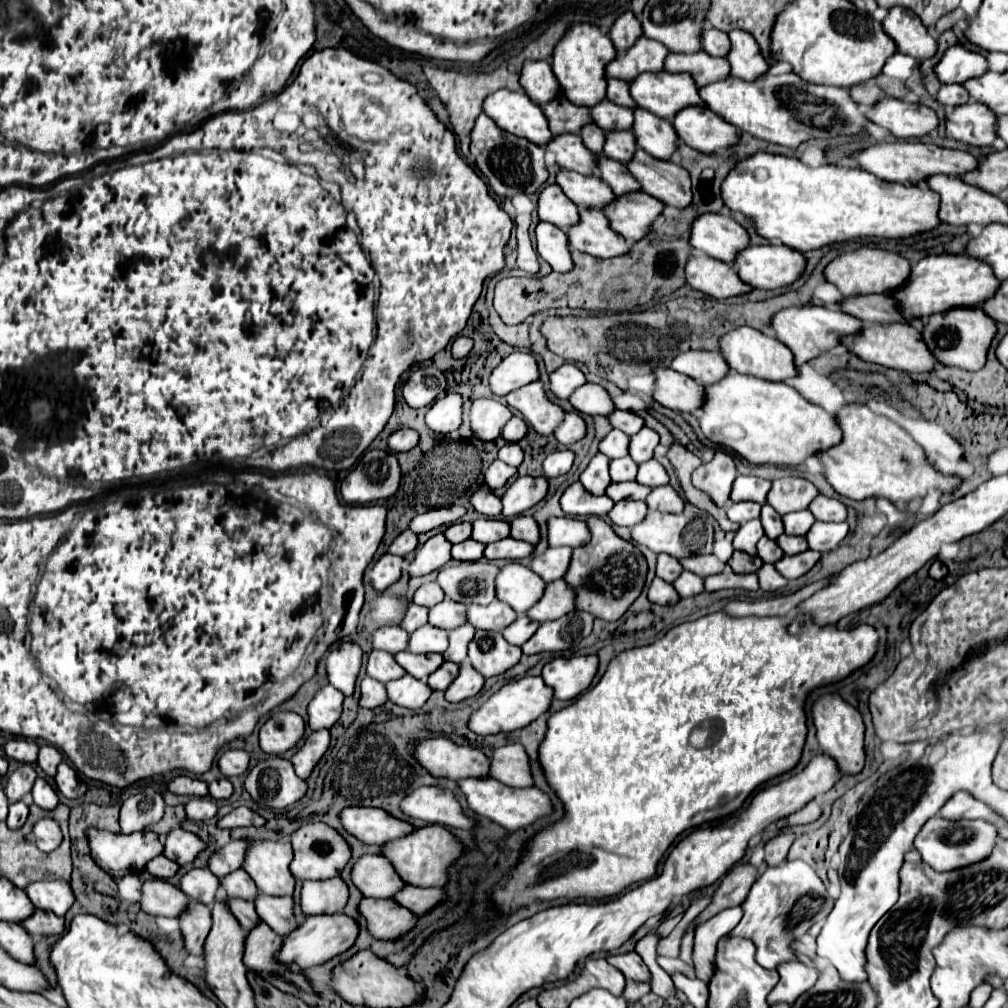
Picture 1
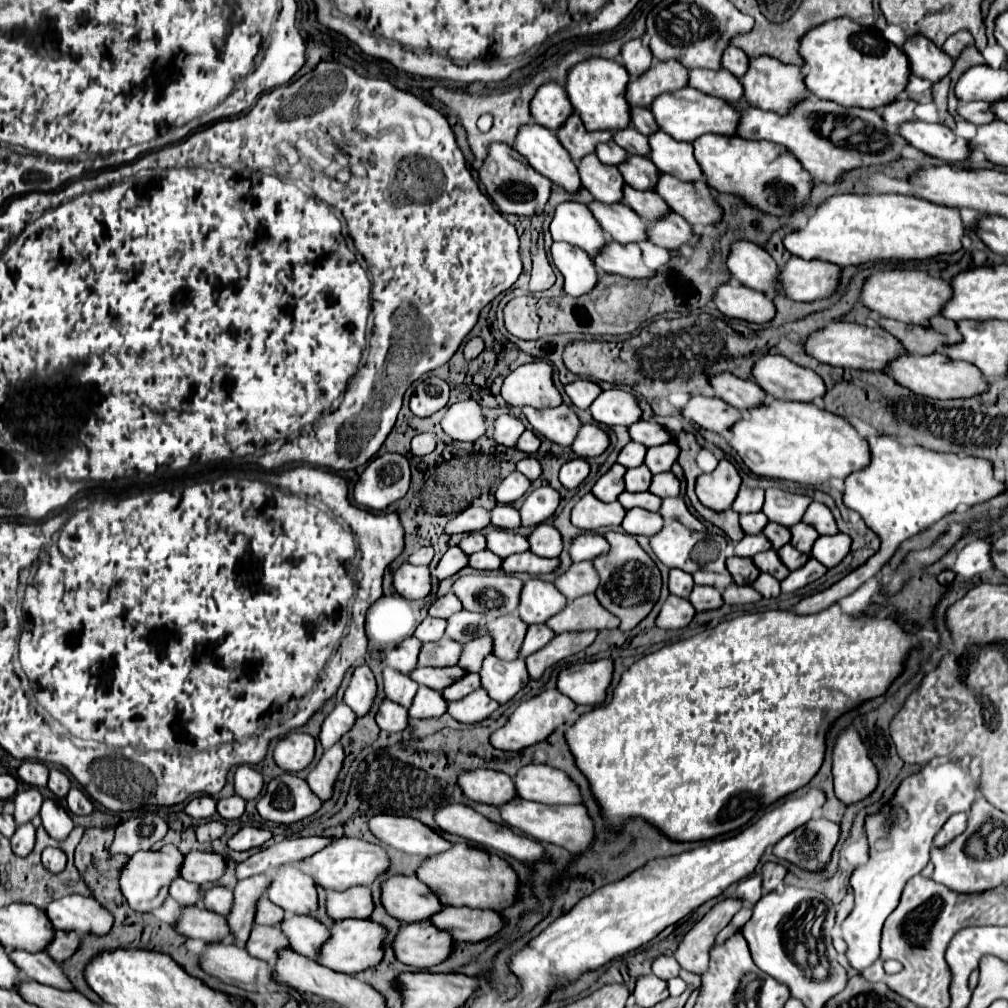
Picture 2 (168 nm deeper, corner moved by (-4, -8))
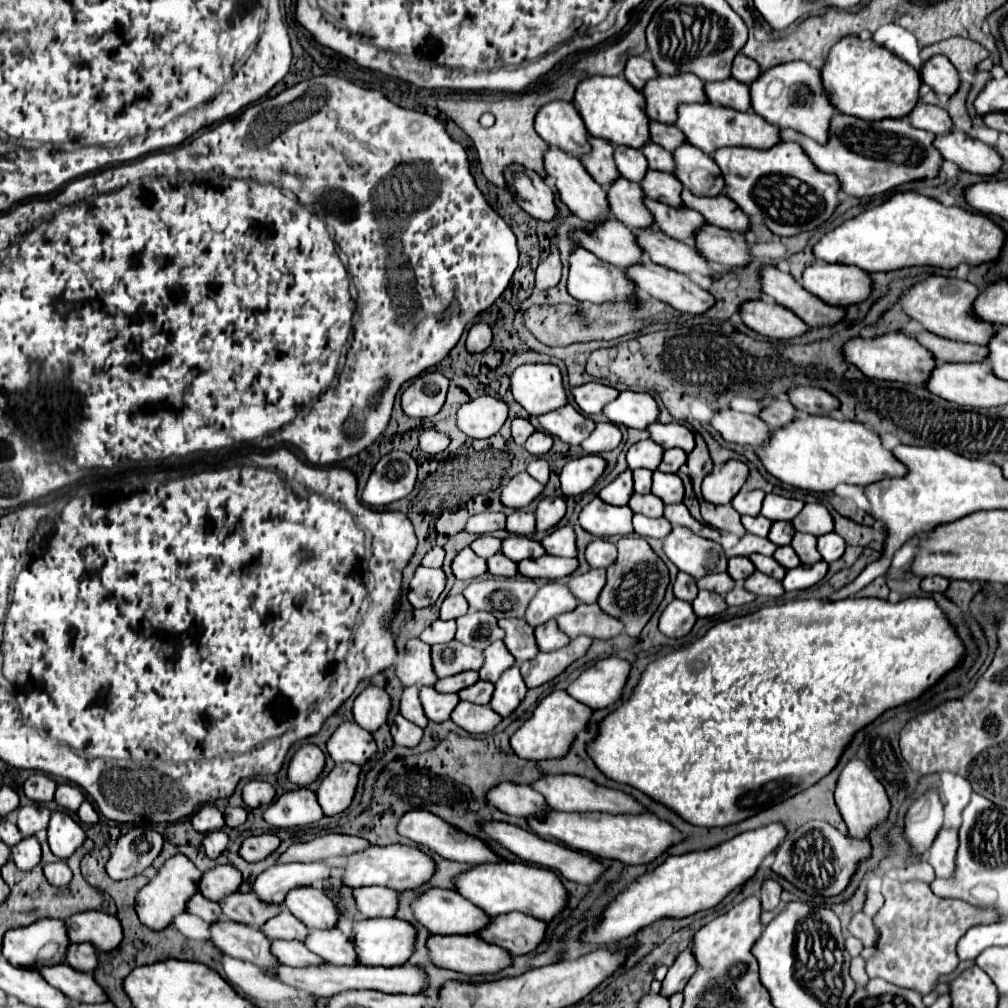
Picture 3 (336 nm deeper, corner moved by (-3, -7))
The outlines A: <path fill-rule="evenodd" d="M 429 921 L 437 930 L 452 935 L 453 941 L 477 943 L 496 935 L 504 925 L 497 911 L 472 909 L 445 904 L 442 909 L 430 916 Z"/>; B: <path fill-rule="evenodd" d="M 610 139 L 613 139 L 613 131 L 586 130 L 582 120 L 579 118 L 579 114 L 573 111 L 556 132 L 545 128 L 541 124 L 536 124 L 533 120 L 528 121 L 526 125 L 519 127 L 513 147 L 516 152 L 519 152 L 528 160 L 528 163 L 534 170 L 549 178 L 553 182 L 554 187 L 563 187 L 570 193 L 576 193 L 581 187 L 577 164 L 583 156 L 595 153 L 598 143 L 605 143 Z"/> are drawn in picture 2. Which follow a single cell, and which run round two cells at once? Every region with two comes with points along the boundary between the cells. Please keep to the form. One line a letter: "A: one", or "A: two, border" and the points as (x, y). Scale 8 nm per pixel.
A: one
B: two, border (555, 132), (557, 140), (576, 164)

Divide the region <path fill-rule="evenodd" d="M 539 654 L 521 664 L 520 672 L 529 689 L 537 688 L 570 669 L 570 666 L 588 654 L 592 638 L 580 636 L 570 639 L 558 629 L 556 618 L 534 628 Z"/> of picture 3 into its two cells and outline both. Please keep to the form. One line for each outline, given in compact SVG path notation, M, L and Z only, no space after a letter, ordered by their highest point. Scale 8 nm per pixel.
M556 618L538 625L534 628L534 634L540 652L561 649L569 645L569 642L572 641L566 633L562 633L561 629L558 629Z
M573 638L569 645L555 651L539 652L537 657L521 664L520 672L529 689L537 688L570 669L570 666L588 654L592 638Z

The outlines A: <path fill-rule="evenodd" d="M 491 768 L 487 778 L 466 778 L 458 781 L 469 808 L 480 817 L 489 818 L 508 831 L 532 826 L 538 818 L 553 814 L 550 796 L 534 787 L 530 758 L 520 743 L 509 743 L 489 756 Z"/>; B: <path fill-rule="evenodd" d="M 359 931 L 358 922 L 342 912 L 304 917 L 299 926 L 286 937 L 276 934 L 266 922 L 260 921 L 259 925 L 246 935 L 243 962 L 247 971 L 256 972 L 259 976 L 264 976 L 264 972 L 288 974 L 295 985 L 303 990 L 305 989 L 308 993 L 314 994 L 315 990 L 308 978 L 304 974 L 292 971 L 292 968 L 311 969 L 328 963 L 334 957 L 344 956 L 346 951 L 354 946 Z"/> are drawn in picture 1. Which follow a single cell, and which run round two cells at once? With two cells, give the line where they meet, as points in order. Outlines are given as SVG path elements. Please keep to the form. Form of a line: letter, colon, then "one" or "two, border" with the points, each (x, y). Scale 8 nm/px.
A: two, border (489, 777), (496, 777), (511, 787), (533, 787)
B: two, border (283, 937), (281, 947), (275, 956), (291, 968)

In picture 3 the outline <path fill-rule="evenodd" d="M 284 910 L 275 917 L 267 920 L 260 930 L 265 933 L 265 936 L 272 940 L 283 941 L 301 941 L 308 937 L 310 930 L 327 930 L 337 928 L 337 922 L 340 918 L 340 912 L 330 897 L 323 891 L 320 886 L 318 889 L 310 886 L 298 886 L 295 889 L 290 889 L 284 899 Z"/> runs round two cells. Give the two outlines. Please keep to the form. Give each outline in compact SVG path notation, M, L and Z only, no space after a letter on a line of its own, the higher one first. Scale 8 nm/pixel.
M298 886L290 889L284 899L284 907L297 917L298 921L303 921L309 930L327 930L337 928L337 922L340 918L340 912L330 897L323 891L320 886L318 889L310 886Z
M284 908L281 913L275 917L267 920L260 930L265 933L265 936L272 940L283 940L283 941L301 941L308 937L310 930L303 921L298 921L297 917L293 916L289 910Z

